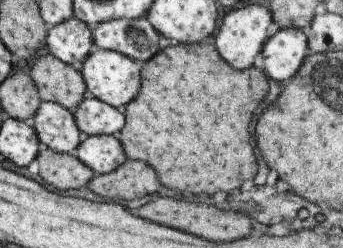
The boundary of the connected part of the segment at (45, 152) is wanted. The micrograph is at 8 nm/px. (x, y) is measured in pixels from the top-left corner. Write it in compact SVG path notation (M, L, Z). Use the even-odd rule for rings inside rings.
M41 146L37 159L40 167L40 177L44 183L56 187L56 189L80 189L95 177L92 169L89 169L74 155L56 153Z

